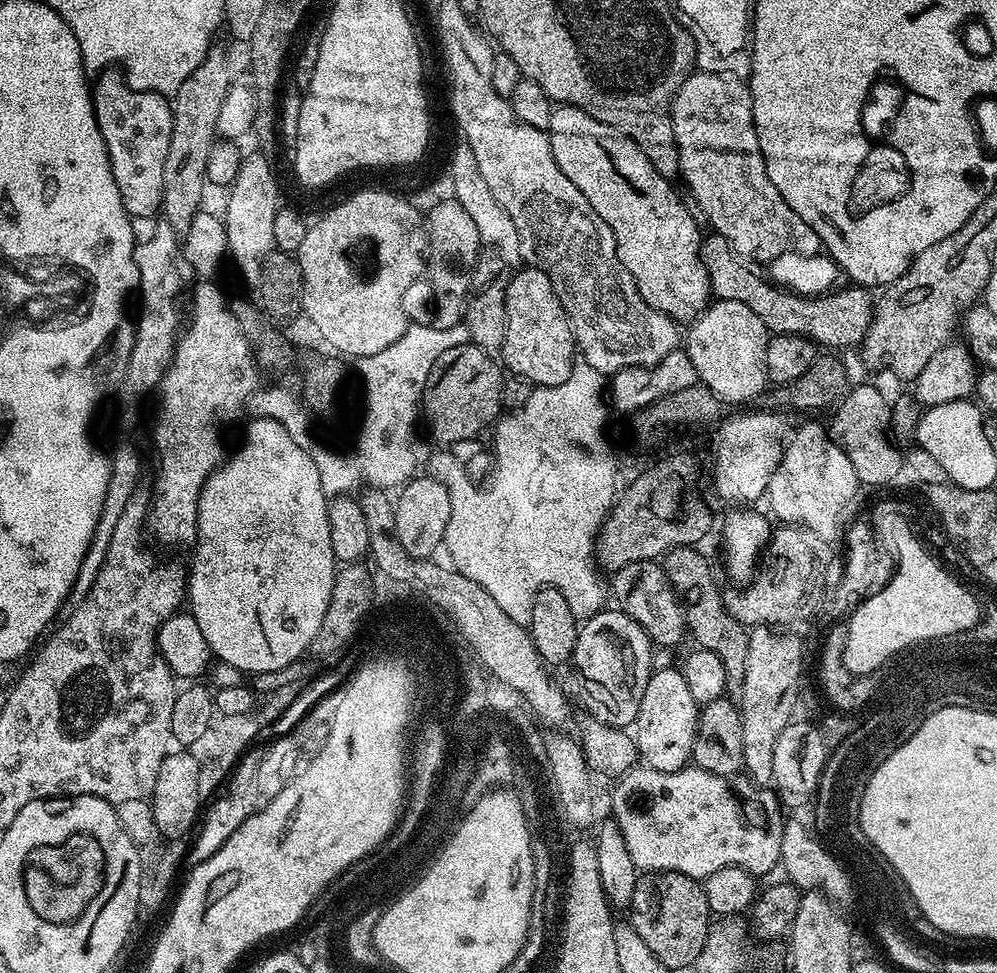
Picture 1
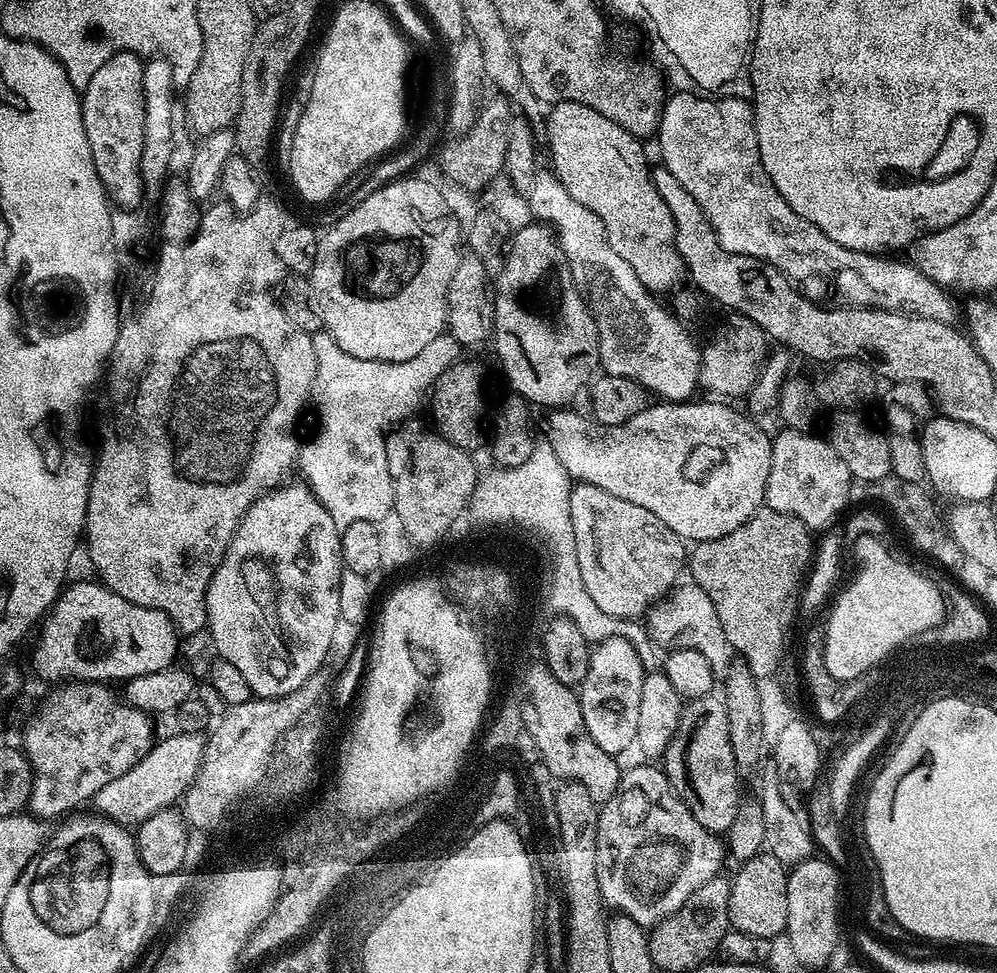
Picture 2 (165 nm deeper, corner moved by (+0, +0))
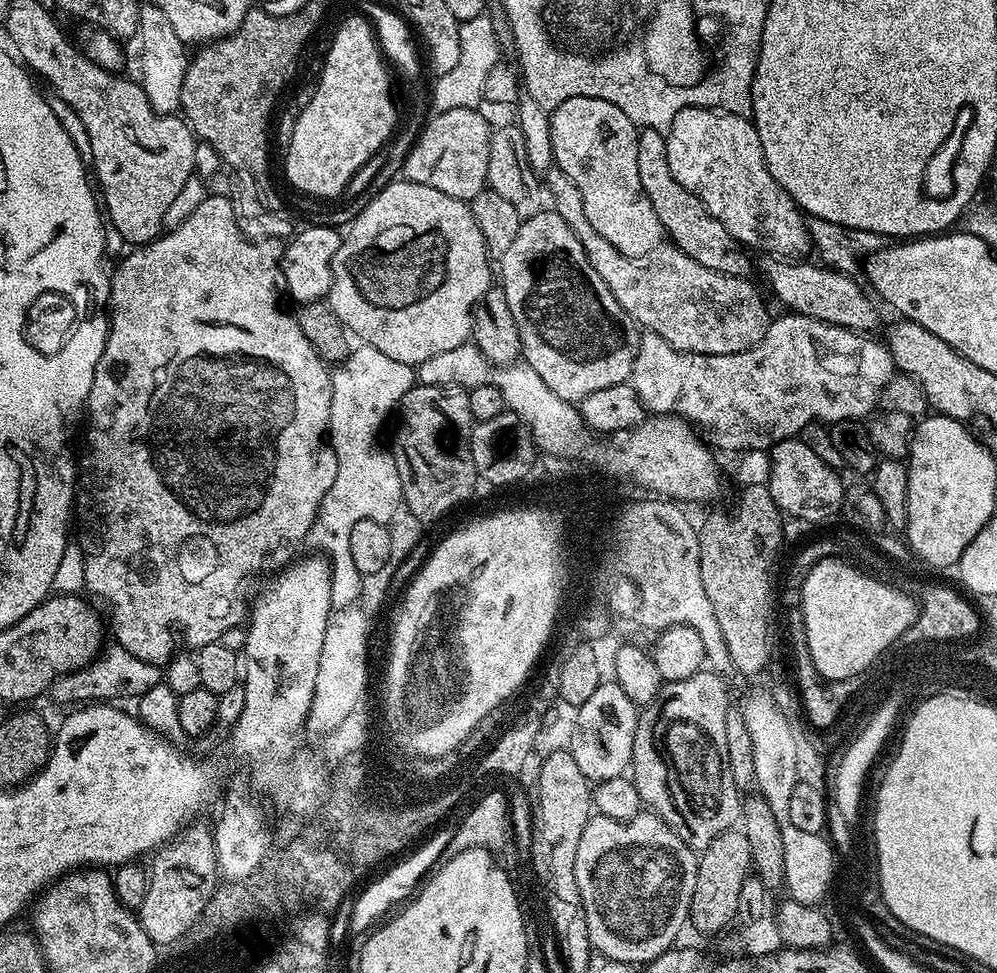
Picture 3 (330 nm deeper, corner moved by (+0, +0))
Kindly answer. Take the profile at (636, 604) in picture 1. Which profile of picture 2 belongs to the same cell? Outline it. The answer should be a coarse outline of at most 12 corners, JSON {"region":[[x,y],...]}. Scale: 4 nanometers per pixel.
{"region":[[695,582],[648,609],[648,632],[698,650],[723,678],[734,653]]}

